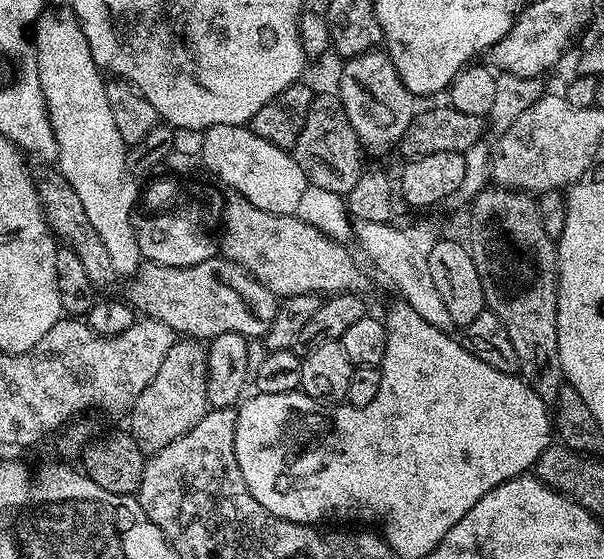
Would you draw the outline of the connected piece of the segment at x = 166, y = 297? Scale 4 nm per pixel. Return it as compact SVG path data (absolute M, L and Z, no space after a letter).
M225 258L205 260L187 268L146 262L125 284L125 299L143 317L164 322L175 334L185 334L203 342L209 342L220 334L240 334L247 338L265 337L266 332L273 326L280 303L279 297L269 292L251 272L245 272L239 264Z

